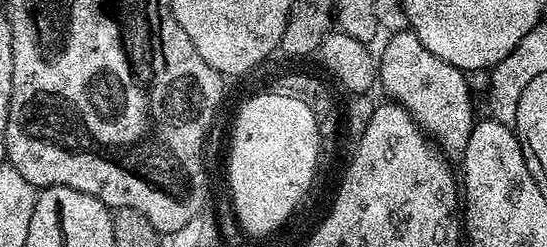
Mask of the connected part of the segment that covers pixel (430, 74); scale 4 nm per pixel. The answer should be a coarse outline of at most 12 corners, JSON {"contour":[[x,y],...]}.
{"contour":[[410,29],[377,59],[384,96],[444,156],[477,122],[464,72]]}

